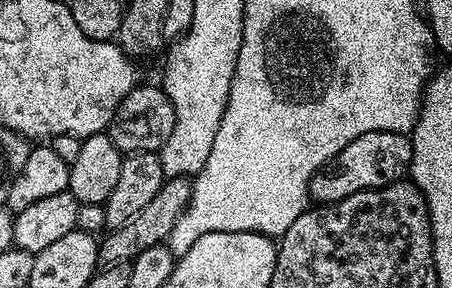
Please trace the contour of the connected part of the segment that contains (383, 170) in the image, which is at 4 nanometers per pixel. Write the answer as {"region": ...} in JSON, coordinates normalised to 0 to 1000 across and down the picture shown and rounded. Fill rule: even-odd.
{"region":[[[830,455],[783,476],[765,517],[690,618],[686,677],[701,708],[746,705],[794,663],[823,649],[852,649],[892,625],[912,563],[912,493],[900,465],[883,455]]]}

